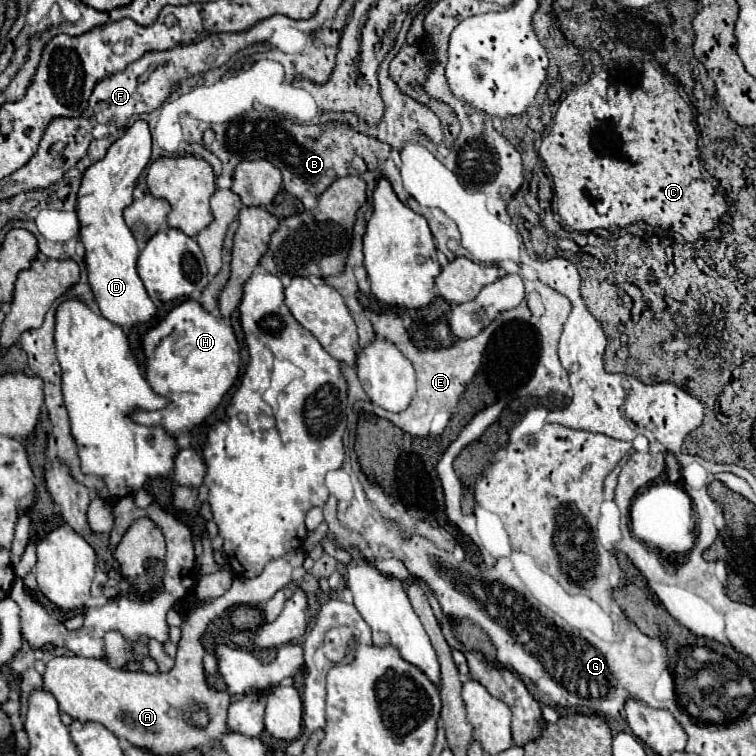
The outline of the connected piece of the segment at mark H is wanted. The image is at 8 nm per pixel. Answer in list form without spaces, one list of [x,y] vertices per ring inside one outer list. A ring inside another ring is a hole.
[[[191,299],[173,307],[143,335],[143,349],[147,357],[145,379],[169,403],[161,411],[135,411],[131,419],[147,427],[159,425],[175,439],[199,425],[221,403],[239,375],[239,345],[231,325],[217,321]]]

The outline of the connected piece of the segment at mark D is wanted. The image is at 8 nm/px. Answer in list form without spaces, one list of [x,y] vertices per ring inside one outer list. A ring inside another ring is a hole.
[[[137,119],[129,125],[105,153],[105,157],[85,169],[79,195],[77,195],[77,217],[79,217],[79,241],[85,247],[85,265],[89,285],[93,289],[99,311],[105,319],[115,325],[131,327],[147,323],[157,307],[149,299],[141,277],[137,275],[135,261],[139,247],[123,221],[123,209],[133,201],[133,189],[137,177],[151,159],[151,131],[147,121]]]

